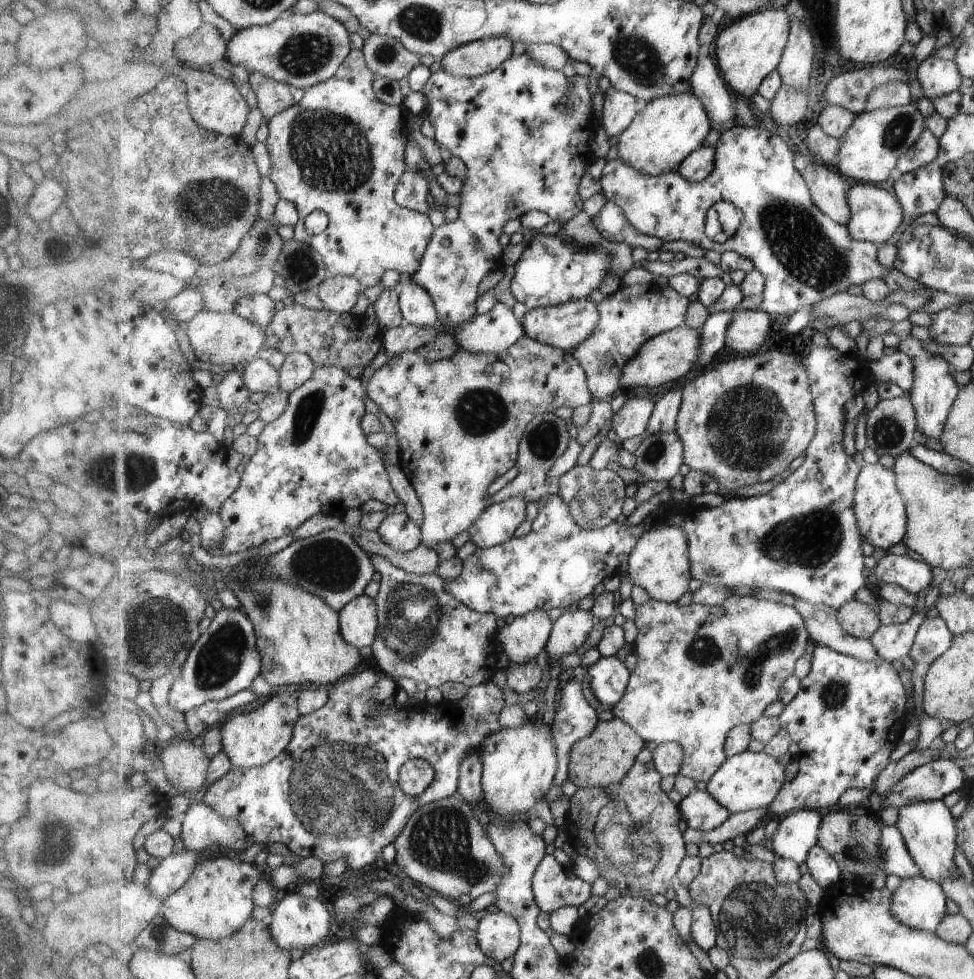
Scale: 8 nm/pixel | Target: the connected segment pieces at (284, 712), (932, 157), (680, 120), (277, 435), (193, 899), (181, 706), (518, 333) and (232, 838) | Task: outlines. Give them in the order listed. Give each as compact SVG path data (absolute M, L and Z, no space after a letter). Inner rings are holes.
M289 685L283 692L271 696L265 704L247 714L236 714L225 722L223 730L223 751L231 758L233 766L254 768L267 765L280 756L292 743L295 728L301 718L299 685Z
M926 129L920 140L904 156L901 156L898 170L901 174L908 174L932 164L940 154L940 140L935 134Z
M693 90L673 96L651 100L643 111L631 122L631 126L619 136L618 158L623 158L633 168L649 176L661 176L674 172L713 130L713 120L705 110L705 104Z
M317 367L313 378L306 384L303 384L300 388L290 392L288 408L285 410L283 416L281 416L275 422L267 423L267 426L261 435L258 437L259 440L259 451L251 460L245 461L245 470L242 474L242 482L240 488L221 506L220 516L225 522L225 538L223 542L219 544L219 548L213 548L210 550L213 555L221 556L222 554L235 554L236 552L243 552L249 550L249 548L259 547L261 544L277 540L285 534L293 533L300 528L305 522L308 522L313 516L319 514L331 514L331 516L337 516L343 518L347 512L351 509L361 508L367 500L377 500L384 503L387 506L394 507L395 504L399 504L400 497L397 496L397 492L392 486L392 481L389 478L388 468L383 462L383 456L381 452L374 448L368 440L368 435L364 432L361 426L361 420L365 416L365 406L367 406L367 390L363 386L360 378L353 378L349 376L343 368L338 367Z
M217 856L203 861L197 868L189 881L180 890L171 894L163 901L161 915L175 928L183 933L193 934L197 939L210 939L221 941L230 938L236 931L240 931L251 914L255 910L253 894L255 886L263 878L263 868L254 863L246 864L229 856Z
M223 607L189 652L183 672L173 684L170 708L186 714L210 701L229 699L239 692L251 689L262 668L262 657L257 647L256 629L252 621L241 609Z
M498 302L489 312L475 316L475 320L465 322L453 333L459 346L472 354L505 353L513 344L526 336L523 320L519 320L507 304Z
M199 798L187 810L180 839L185 849L193 852L203 852L215 844L239 852L247 844L247 834L239 818L225 818Z

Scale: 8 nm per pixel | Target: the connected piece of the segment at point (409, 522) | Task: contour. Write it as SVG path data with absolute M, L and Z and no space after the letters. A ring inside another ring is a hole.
M406 512L392 513L380 524L377 532L381 534L382 542L401 552L411 552L422 544L421 527Z

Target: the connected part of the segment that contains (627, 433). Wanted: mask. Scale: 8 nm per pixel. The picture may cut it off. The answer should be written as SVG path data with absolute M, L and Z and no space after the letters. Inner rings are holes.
M642 393L630 394L629 400L614 414L612 428L615 430L621 442L636 438L637 436L647 435L647 428L653 415L656 402L644 398Z

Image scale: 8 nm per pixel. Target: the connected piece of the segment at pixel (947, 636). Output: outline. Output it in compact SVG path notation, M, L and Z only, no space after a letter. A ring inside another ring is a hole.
M939 615L937 618L927 618L916 636L910 657L914 662L931 667L953 646L955 635L947 627L947 622Z

